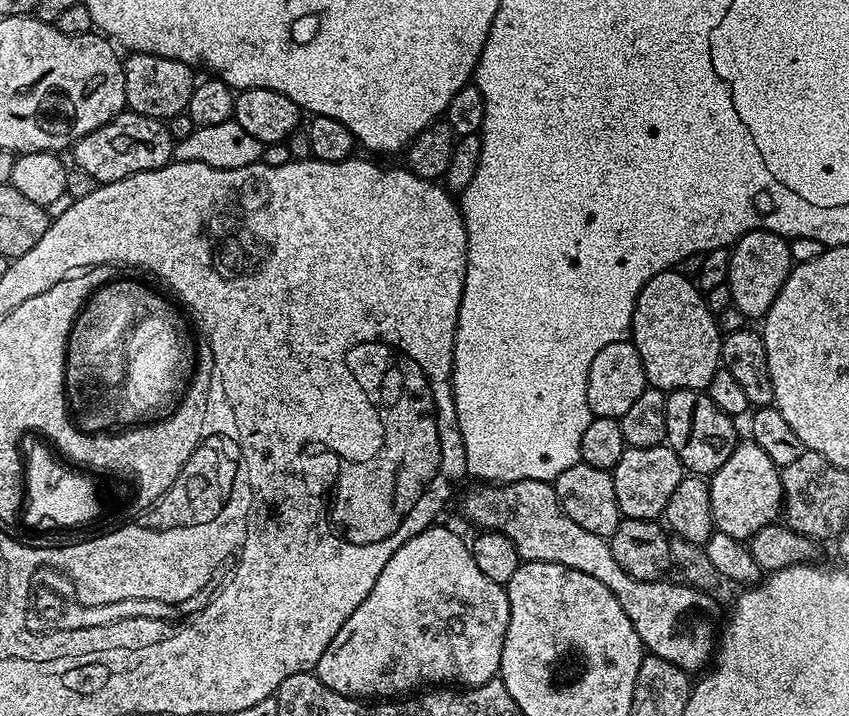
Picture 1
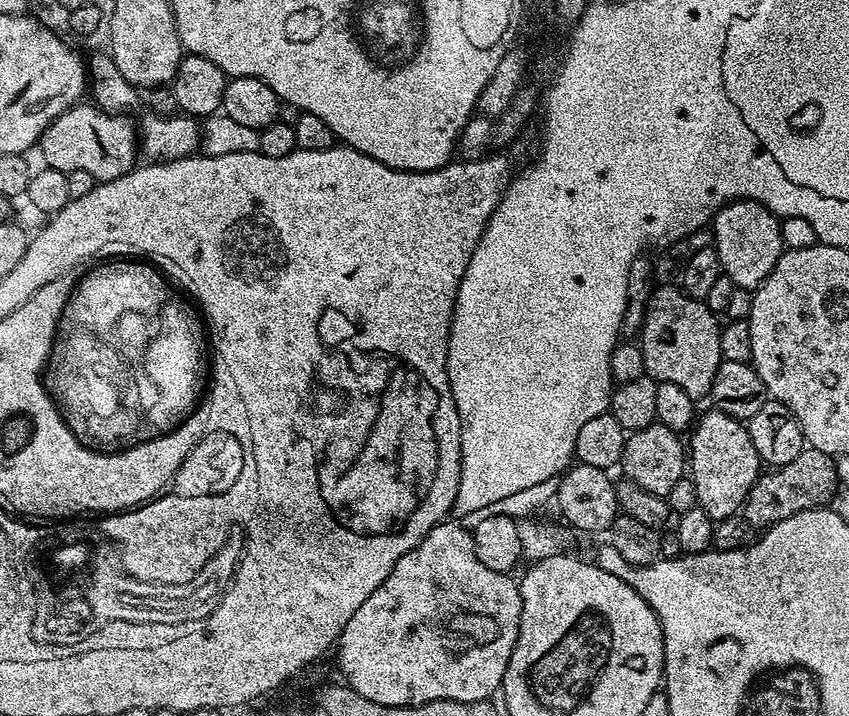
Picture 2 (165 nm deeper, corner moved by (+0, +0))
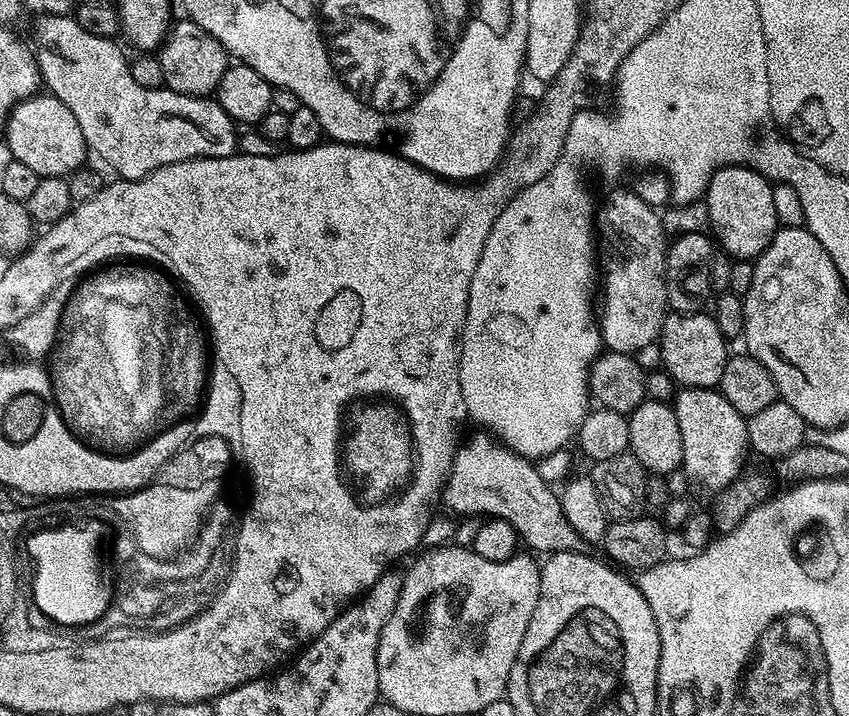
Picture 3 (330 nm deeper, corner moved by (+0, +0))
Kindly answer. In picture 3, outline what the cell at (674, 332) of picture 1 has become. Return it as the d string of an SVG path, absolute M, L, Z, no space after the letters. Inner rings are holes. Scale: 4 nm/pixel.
M697 310L691 314L668 314L659 329L660 363L663 371L684 388L711 388L719 385L724 363L728 361L724 335L711 315Z

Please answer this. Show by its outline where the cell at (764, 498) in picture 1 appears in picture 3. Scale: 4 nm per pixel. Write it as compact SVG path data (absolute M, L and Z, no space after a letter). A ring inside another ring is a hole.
M684 388L674 396L678 430L682 434L684 463L682 470L693 485L701 484L709 494L721 492L741 475L744 452L749 451L748 421L726 402L719 390Z

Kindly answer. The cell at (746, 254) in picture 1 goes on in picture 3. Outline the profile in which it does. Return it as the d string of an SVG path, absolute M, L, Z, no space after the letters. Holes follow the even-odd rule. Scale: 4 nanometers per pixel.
M743 164L720 168L709 178L708 190L702 200L708 208L711 235L729 256L738 260L752 260L766 250L776 232L778 221L774 214L772 184L762 173L745 168Z

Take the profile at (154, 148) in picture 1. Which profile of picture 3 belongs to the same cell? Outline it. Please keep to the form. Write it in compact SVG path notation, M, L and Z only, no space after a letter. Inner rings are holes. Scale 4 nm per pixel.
M37 94L30 100L21 100L12 109L12 115L8 117L6 129L8 135L8 148L11 159L22 162L22 166L34 170L41 178L68 178L73 175L83 165L84 156L89 155L86 138L82 138L82 126L78 126L78 118L66 110L66 106L51 94Z

